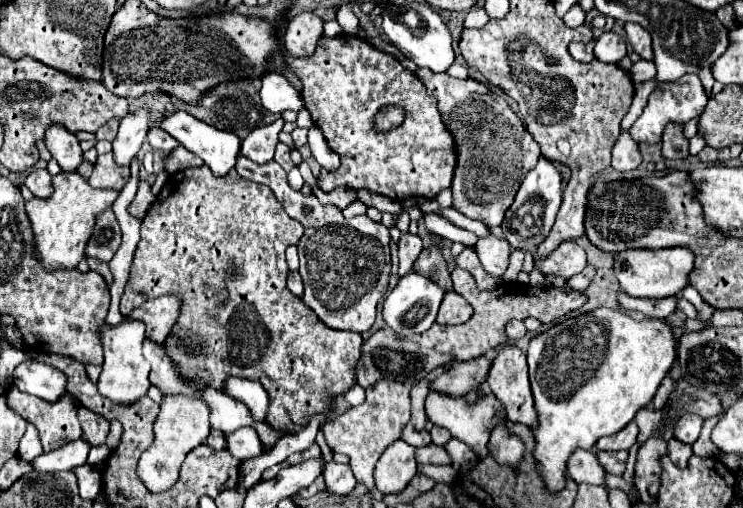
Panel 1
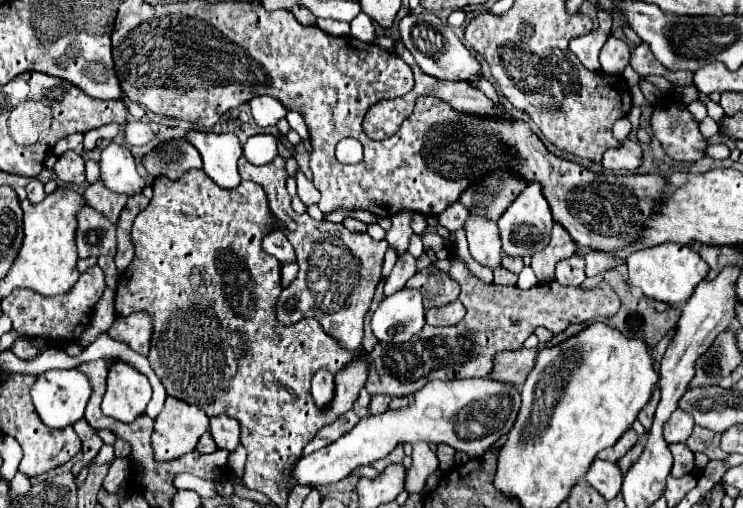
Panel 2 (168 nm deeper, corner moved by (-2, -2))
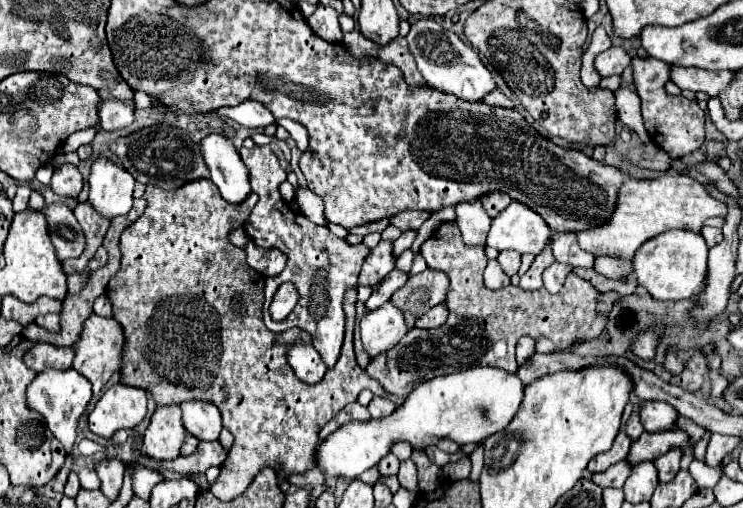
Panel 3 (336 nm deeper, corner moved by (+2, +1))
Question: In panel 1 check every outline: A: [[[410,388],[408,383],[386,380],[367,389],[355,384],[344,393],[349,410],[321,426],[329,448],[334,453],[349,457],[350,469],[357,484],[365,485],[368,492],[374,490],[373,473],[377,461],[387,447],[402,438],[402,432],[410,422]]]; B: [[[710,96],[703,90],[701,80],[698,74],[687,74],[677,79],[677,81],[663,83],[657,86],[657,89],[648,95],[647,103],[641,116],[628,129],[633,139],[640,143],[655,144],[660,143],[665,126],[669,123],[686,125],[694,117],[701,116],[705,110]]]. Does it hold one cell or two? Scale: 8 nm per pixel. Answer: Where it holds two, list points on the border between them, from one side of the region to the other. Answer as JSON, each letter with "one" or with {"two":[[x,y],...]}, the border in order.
{"A":{"two":[[366,389],[364,400],[360,404],[349,407]]},"B":"one"}

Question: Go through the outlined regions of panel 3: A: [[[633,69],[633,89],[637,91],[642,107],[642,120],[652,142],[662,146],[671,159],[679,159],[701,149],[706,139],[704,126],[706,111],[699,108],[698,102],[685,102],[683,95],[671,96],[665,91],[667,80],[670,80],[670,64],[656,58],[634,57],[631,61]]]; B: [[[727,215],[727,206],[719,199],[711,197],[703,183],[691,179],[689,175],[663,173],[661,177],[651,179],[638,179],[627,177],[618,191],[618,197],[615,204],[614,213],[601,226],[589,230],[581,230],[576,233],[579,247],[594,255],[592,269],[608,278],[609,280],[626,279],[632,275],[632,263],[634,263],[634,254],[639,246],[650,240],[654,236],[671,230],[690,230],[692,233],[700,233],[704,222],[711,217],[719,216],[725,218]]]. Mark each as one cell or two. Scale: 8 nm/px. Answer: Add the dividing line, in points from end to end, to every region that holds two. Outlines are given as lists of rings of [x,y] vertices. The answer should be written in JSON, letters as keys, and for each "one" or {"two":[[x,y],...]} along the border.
{"A":"one","B":{"two":[[594,257],[597,255],[633,257]]}}

